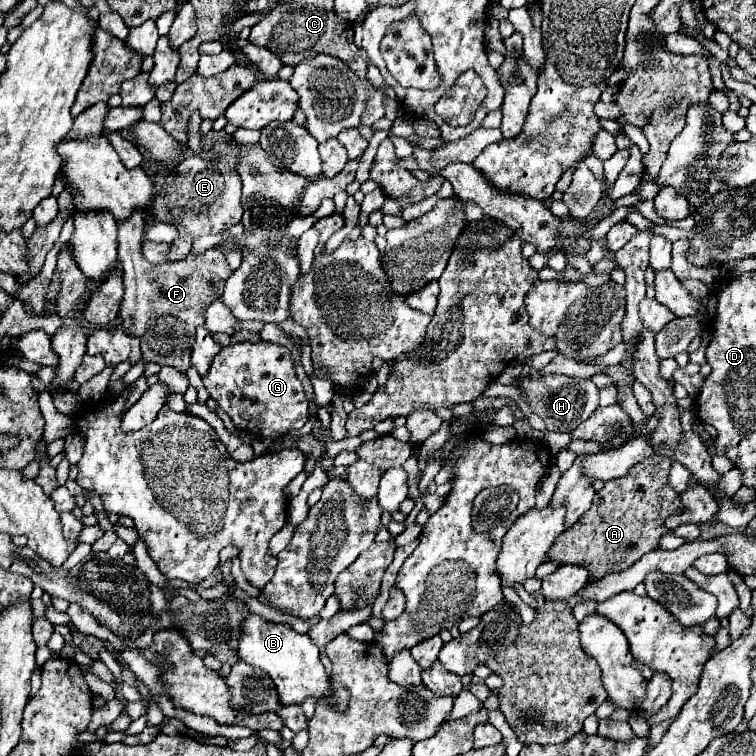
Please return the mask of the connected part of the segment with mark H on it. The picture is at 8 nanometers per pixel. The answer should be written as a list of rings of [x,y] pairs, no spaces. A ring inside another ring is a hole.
[[[528,375],[522,379],[522,391],[530,401],[530,407],[534,413],[538,413],[548,431],[574,431],[582,421],[586,421],[596,409],[600,401],[600,391],[590,379],[574,379],[566,375]]]

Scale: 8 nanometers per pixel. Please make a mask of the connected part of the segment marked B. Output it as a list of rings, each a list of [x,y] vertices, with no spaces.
[[[244,605],[244,609],[246,617],[242,619],[242,631],[238,635],[238,657],[272,677],[282,705],[302,703],[310,695],[322,699],[332,691],[320,661],[320,649],[314,645],[314,641],[310,641],[308,635],[296,633],[288,623],[276,623],[258,613],[252,613],[248,605]]]

